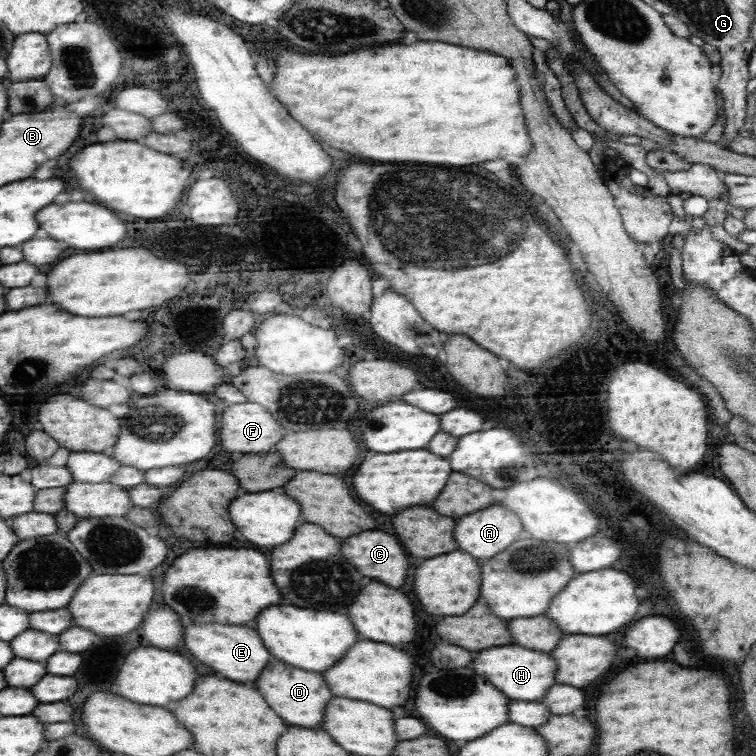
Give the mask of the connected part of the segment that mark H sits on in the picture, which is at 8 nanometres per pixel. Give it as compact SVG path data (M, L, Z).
M498 646L498 648L488 648L480 652L474 658L474 668L480 672L480 676L488 676L496 688L504 688L508 696L514 700L527 700L528 702L540 701L546 692L556 684L556 660L538 650L528 650L522 646Z

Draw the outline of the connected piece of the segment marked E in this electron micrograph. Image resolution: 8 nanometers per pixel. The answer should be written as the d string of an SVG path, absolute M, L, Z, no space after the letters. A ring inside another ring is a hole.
M192 624L184 628L184 642L196 660L210 666L214 672L226 676L228 680L236 680L236 682L256 682L256 678L272 658L268 648L262 644L258 632L246 626Z

